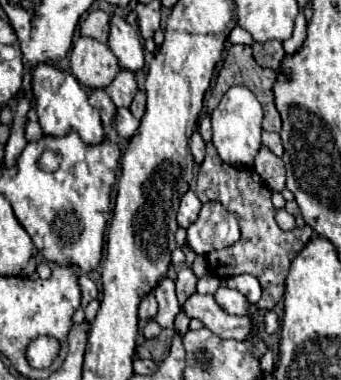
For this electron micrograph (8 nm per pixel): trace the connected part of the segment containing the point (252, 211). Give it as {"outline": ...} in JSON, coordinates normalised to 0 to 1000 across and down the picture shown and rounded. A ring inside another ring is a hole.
{"outline":[[[607,376],[607,403],[584,439],[578,518],[589,524],[589,534],[642,529],[666,555],[677,555],[695,571],[701,603],[707,603],[707,624],[695,639],[683,639],[677,650],[607,666],[613,718],[625,718],[642,734],[707,724],[707,718],[730,718],[754,729],[771,761],[754,813],[765,818],[801,813],[830,782],[836,729],[848,718],[853,687],[889,655],[889,645],[918,624],[912,597],[859,603],[859,608],[818,603],[818,592],[806,587],[812,550],[795,534],[795,503],[777,492],[765,466],[742,445],[689,445],[689,439],[654,434],[619,376]]]}

